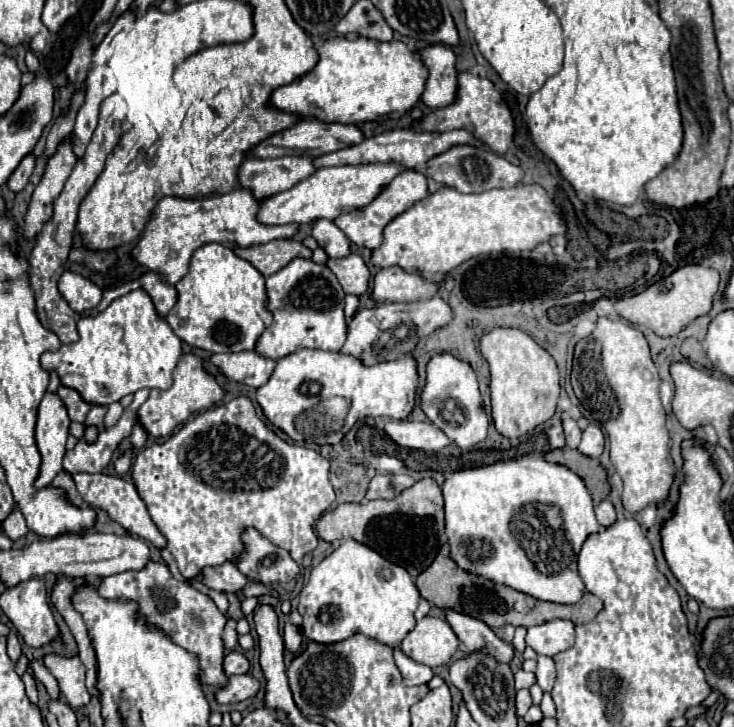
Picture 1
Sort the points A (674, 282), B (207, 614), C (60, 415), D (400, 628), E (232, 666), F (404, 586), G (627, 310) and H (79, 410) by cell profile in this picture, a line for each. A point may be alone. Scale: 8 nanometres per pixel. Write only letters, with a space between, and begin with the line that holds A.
A G
B
C
D F
E
H

